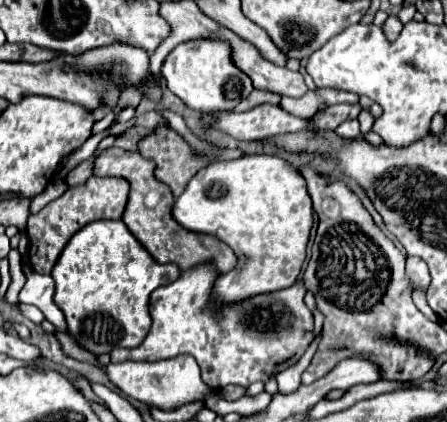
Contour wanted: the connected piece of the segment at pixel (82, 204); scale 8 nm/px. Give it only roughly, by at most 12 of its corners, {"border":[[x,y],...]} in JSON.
{"border":[[91,176],[29,216],[29,264],[49,274],[69,238],[119,220],[129,182]]}

